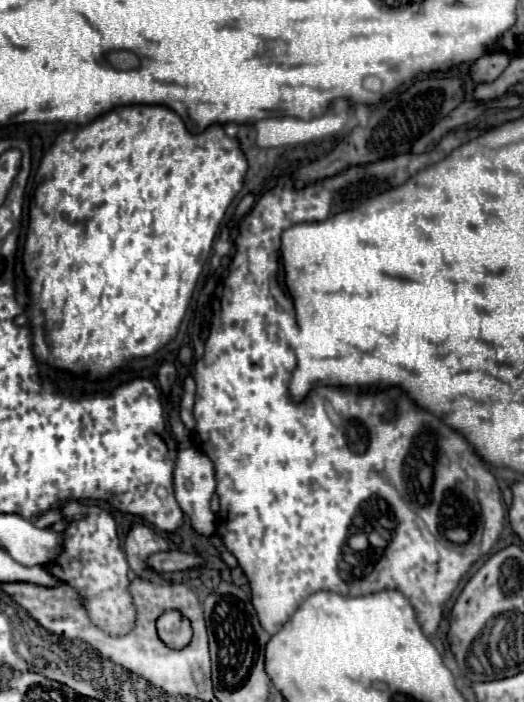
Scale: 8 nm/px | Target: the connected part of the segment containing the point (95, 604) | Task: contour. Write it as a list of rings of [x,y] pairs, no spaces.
[[[68,502],[62,512],[68,520],[68,528],[64,530],[62,552],[50,562],[50,572],[86,598],[84,608],[96,626],[114,636],[126,634],[134,626],[136,610],[128,592],[128,560],[120,548],[116,522],[106,510],[80,502]]]

